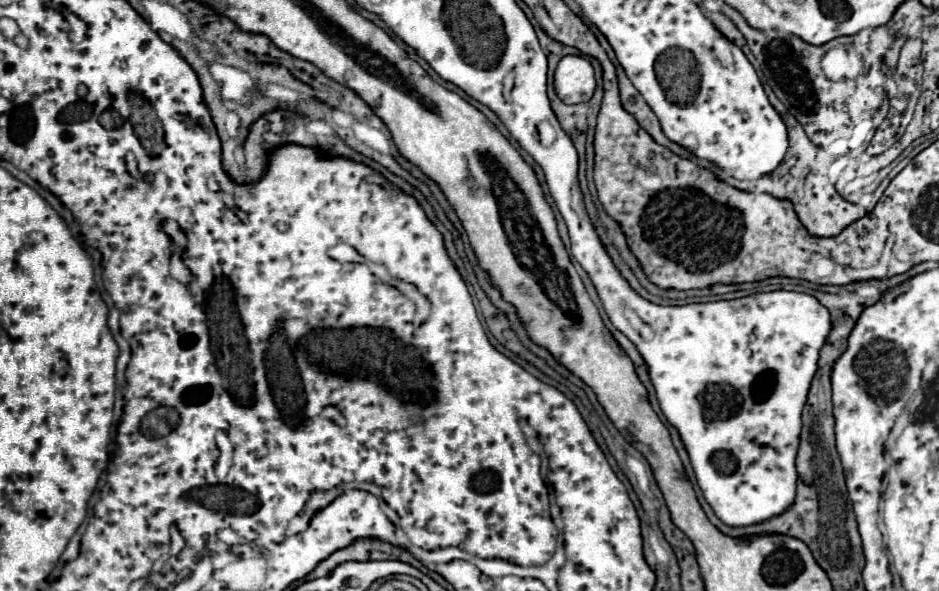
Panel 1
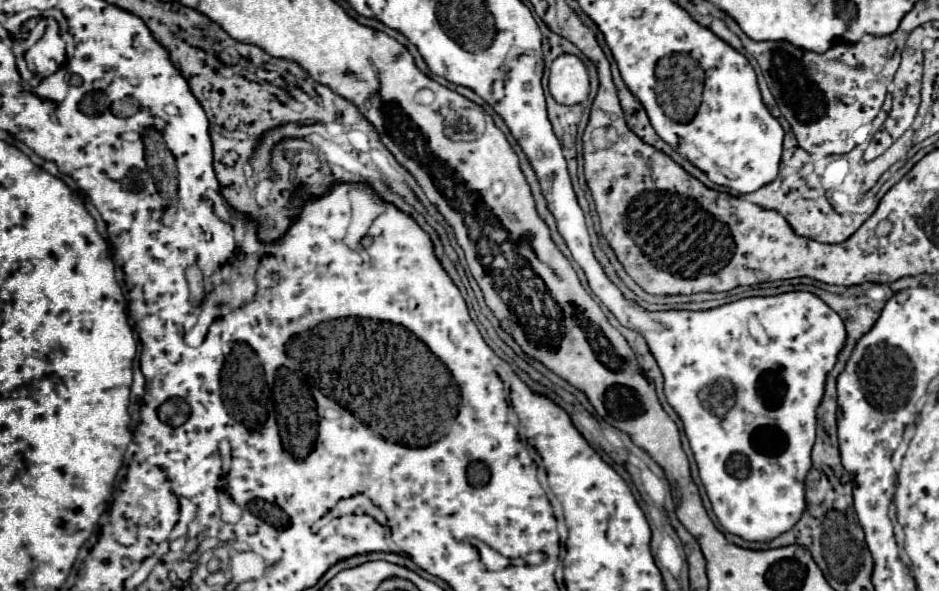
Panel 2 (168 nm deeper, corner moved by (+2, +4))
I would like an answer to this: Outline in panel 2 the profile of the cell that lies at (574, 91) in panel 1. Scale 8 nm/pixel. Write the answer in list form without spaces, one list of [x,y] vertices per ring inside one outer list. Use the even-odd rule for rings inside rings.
[[[563,54],[553,60],[549,74],[549,92],[559,104],[581,104],[589,96],[587,68],[577,56]]]

